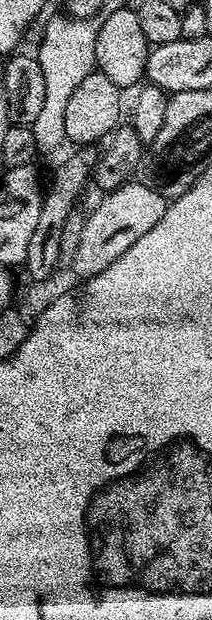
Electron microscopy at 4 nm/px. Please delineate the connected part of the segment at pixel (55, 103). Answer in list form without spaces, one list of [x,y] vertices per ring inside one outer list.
[[[101,17],[50,18],[46,22],[46,35],[36,49],[36,57],[44,73],[44,103],[33,121],[31,130],[41,153],[50,152],[66,142],[65,109],[76,87],[95,69],[96,36],[100,36]]]

